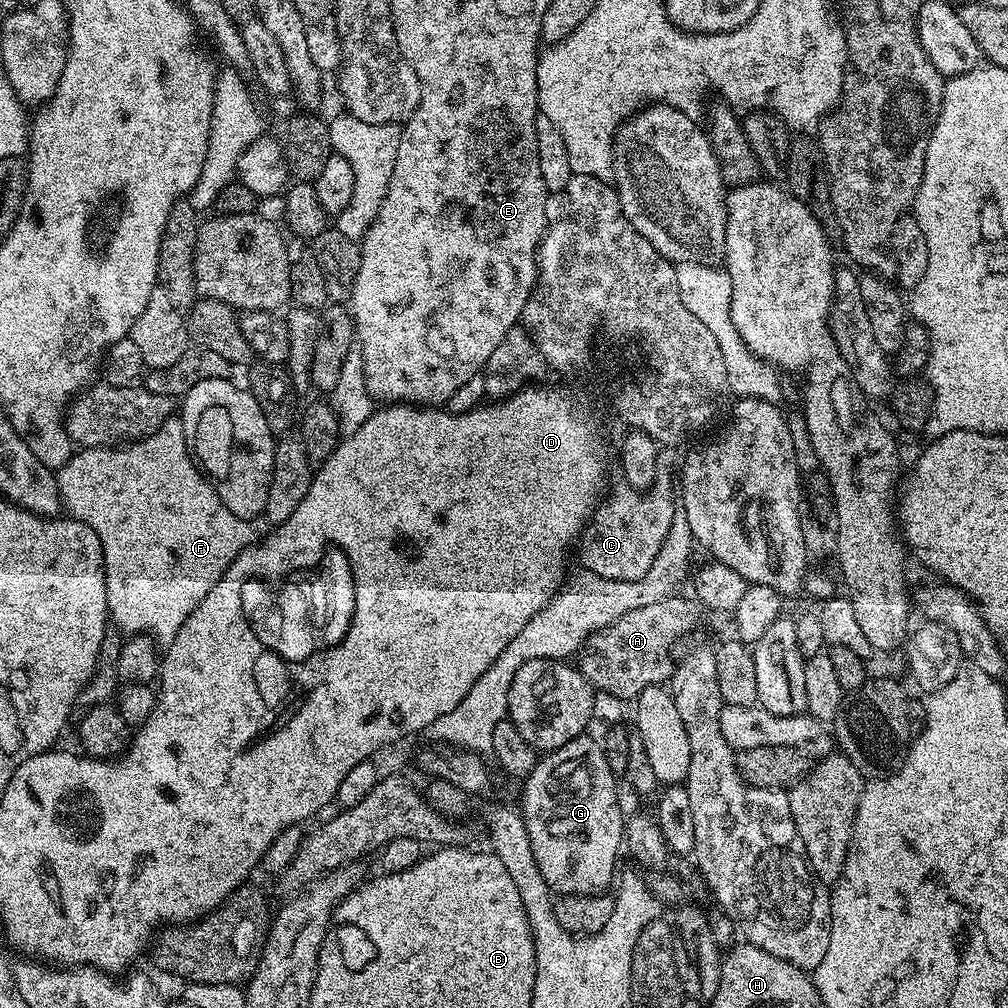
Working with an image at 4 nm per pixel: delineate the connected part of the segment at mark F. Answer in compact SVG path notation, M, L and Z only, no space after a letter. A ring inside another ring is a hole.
M178 418L164 420L160 428L127 446L80 448L58 469L55 478L63 511L71 519L90 526L98 534L98 542L102 542L108 615L124 634L147 634L157 641L171 641L202 598L226 574L230 562L242 550L260 543L270 528L263 518L243 520L226 510L190 455L184 427Z

